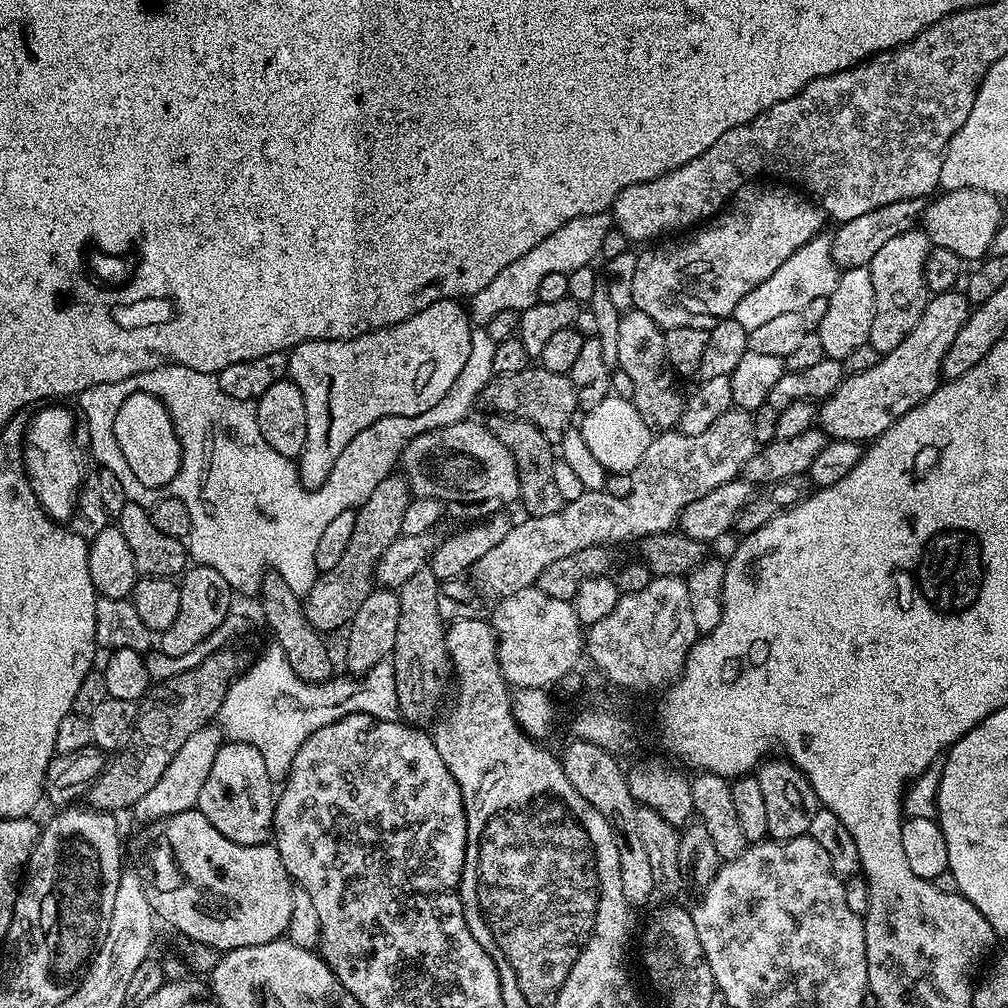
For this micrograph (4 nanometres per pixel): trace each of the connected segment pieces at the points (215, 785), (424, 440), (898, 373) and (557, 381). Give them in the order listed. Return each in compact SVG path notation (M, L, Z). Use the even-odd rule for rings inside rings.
M221 743L214 766L206 774L206 786L202 786L198 805L199 812L210 818L210 826L235 844L262 844L273 831L273 807L274 782L266 774L266 764L258 750L249 744Z
M472 418L464 419L456 425L446 426L444 429L430 430L428 433L418 434L404 448L398 464L406 477L408 487L416 496L434 498L444 505L445 513L460 522L475 522L483 517L501 511L504 504L516 504L520 499L518 486L518 470L514 466L514 458L494 434L483 423L475 424Z
M963 291L935 293L929 299L922 318L918 318L918 326L914 326L914 330L910 330L910 334L902 338L899 346L883 353L878 366L870 366L870 370L862 370L862 374L845 375L843 382L834 390L834 394L830 394L822 401L818 408L818 424L827 437L833 440L871 442L882 435L891 424L896 424L898 418L902 418L914 406L930 398L942 383L940 367L946 358L946 350L950 350L950 342L958 338L958 330L966 326L969 311L968 297Z
M529 366L505 376L494 375L483 390L482 404L501 416L517 416L529 420L538 426L538 430L542 430L544 440L548 442L559 442L570 427L568 419L578 412L576 388L572 384L571 375L554 374L539 366Z

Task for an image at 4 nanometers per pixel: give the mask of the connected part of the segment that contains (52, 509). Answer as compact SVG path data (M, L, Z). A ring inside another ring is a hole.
M45 405L38 410L41 411L36 416L34 414L29 419L24 435L23 462L31 489L44 512L54 521L66 522L71 519L75 499L84 478L74 444L75 413L58 405Z

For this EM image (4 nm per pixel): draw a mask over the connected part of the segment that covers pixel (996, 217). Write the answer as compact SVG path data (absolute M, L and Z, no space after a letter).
M959 188L953 192L945 191L940 195L937 195L931 201L933 204L929 203L922 213L922 228L928 233L929 241L937 248L954 250L954 254L958 254L961 261L979 262L983 260L991 253L992 244L997 234L1000 233L1001 201L991 196L986 190L974 190L973 188Z

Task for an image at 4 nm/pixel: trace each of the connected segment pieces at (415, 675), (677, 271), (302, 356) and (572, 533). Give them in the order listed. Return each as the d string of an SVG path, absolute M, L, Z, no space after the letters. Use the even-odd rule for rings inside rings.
M426 566L406 578L406 582L398 589L398 634L394 634L390 659L394 666L394 682L398 690L399 719L409 726L428 726L424 725L428 723L431 725L445 703L444 675L449 675L450 665L448 647L444 641L446 621L440 617L438 610L440 585L441 581L436 579L431 567Z
M775 183L745 184L736 191L734 200L737 204L733 212L721 211L714 222L705 223L687 234L653 243L645 247L648 249L644 253L641 251L637 255L632 309L625 311L619 322L618 336L628 336L624 344L632 344L632 336L640 336L640 332L652 332L652 328L657 325L656 332L678 326L711 329L716 321L729 319L735 313L738 302L742 302L742 298L746 298L754 286L762 286L762 282L766 282L766 278L770 278L770 274L774 274L774 270L778 270L778 266L782 266L790 254L825 231L826 213L819 203L791 187L775 188L772 184Z
M434 300L430 306L426 306L426 310L414 314L402 322L391 324L388 328L379 328L349 340L311 340L310 342L302 342L298 347L291 349L287 353L288 376L298 386L298 390L302 390L302 402L306 402L306 446L298 457L300 480L304 487L309 490L320 488L332 472L334 462L338 462L338 454L342 454L342 450L354 438L354 434L358 434L360 430L365 430L372 423L378 422L378 418L388 418L390 415L420 415L424 410L430 410L432 406L437 405L442 396L450 390L455 378L461 373L466 358L469 357L473 327L465 305L460 300Z
M733 406L714 426L702 430L702 434L682 434L678 430L661 431L653 435L646 454L642 454L642 462L630 473L632 489L627 496L615 496L613 492L585 491L578 498L567 501L561 511L545 516L528 516L524 521L513 523L512 528L493 546L472 568L470 580L479 588L485 597L503 598L510 594L518 594L518 590L526 590L535 585L536 579L558 558L566 558L570 554L578 554L578 550L586 550L595 544L601 546L617 546L622 540L639 541L645 536L653 536L659 532L670 532L677 527L680 515L698 498L710 494L718 486L737 479L745 471L745 464L756 453L756 421L753 413L741 412Z

